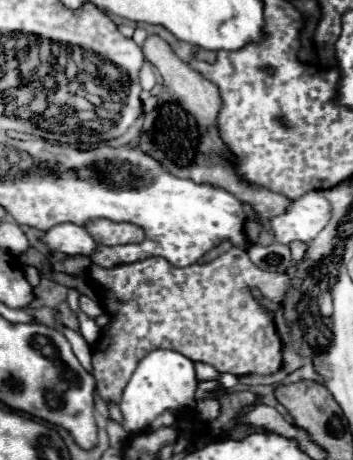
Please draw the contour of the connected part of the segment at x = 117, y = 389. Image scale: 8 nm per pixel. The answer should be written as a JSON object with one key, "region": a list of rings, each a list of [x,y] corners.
{"region":[[[291,241],[289,249],[291,265],[287,271],[277,273],[253,265],[247,251],[239,247],[231,247],[211,263],[195,263],[185,269],[165,261],[147,261],[147,283],[141,283],[141,269],[135,263],[127,271],[91,265],[87,271],[89,283],[97,287],[101,307],[109,315],[109,325],[103,327],[103,335],[93,349],[93,373],[99,397],[105,403],[119,403],[137,363],[155,349],[175,349],[191,361],[209,363],[217,371],[237,377],[279,371],[283,351],[273,313],[253,299],[251,289],[259,289],[273,303],[281,305],[285,301],[307,243]]]}

